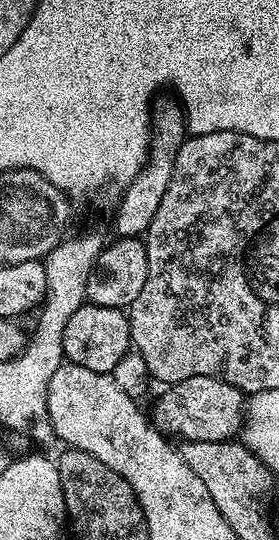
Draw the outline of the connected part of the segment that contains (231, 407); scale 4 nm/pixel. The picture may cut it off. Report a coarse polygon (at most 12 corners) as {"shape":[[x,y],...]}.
{"shape":[[213,376],[169,384],[150,411],[184,442],[231,441],[246,396]]}

